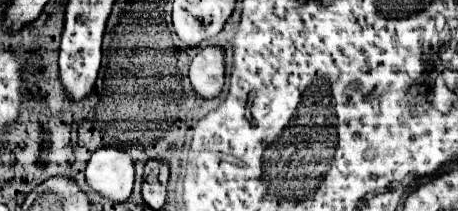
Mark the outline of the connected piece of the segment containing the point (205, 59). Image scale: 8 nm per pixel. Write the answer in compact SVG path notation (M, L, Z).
M216 45L200 49L190 63L190 83L198 97L214 99L224 87L224 53Z

